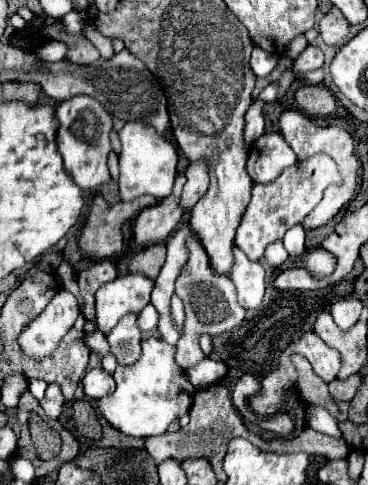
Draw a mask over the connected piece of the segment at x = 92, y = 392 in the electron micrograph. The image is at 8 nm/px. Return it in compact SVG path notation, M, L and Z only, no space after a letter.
M93 368L93 370L89 370L89 372L83 376L81 384L83 384L83 392L85 392L89 398L93 398L93 400L99 400L99 398L103 398L103 396L107 396L107 394L111 394L111 392L115 390L115 380L113 380L113 376L111 376L109 372L105 372L103 368Z

